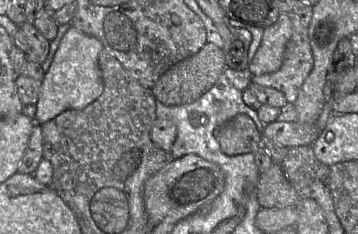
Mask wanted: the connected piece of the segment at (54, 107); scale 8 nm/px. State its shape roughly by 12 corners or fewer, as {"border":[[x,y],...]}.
{"border":[[70,25],[41,83],[35,125],[103,93],[100,40]]}

